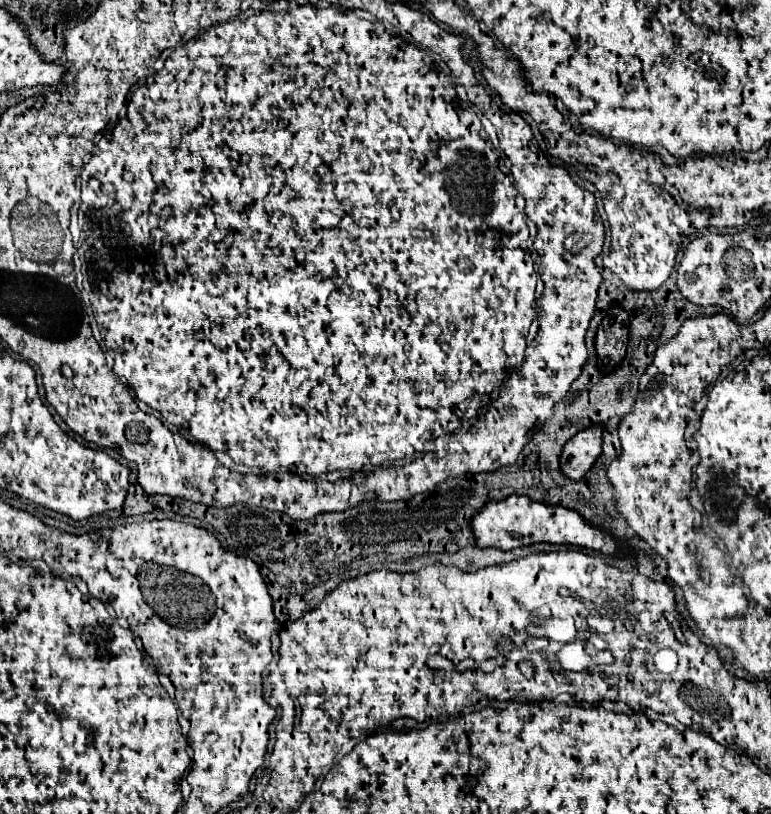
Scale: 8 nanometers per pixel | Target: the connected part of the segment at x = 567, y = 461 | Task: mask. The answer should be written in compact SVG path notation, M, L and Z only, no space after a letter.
M590 426L578 432L562 450L562 476L580 480L602 454L602 426Z

